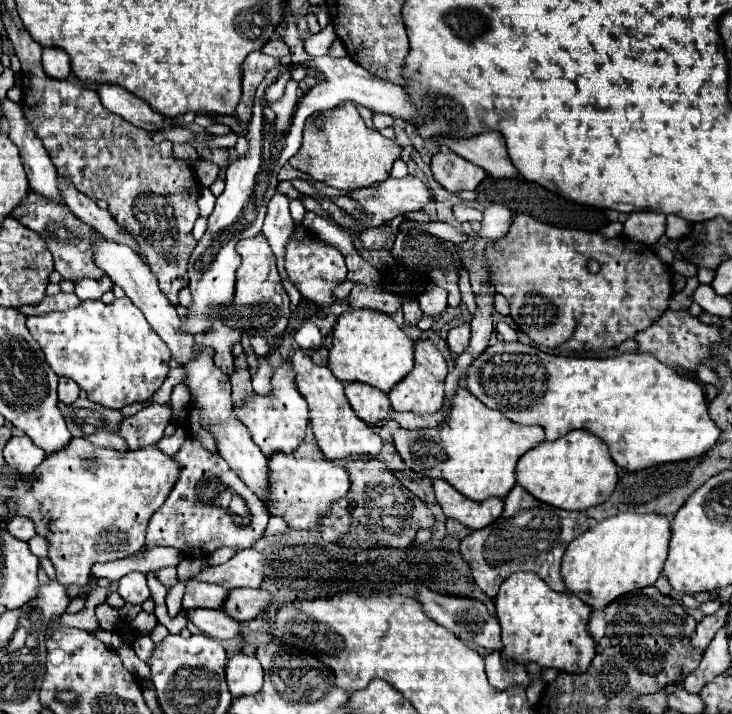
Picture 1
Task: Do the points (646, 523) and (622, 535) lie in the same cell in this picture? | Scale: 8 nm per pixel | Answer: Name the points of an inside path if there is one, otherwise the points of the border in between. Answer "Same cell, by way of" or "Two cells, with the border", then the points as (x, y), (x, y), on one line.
Same cell, by way of (637, 536)

